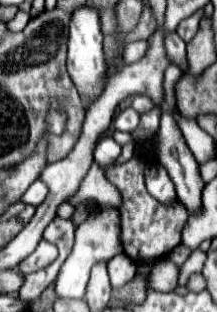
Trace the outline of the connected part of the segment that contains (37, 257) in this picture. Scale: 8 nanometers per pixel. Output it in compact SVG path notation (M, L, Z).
M41 241L37 245L37 249L25 261L19 263L19 269L21 269L23 275L27 275L27 273L33 273L33 271L49 265L55 257L57 257L57 247L51 245L51 243L47 243L47 241Z

